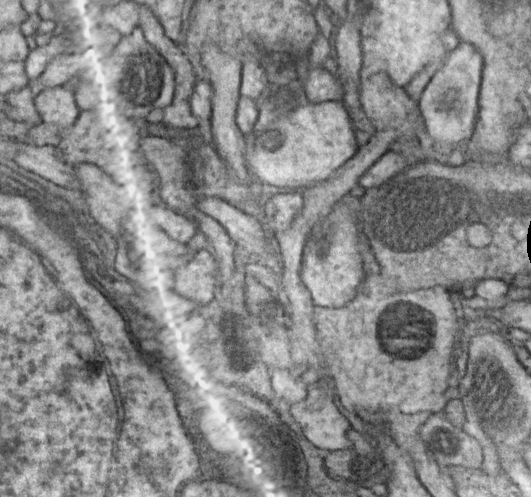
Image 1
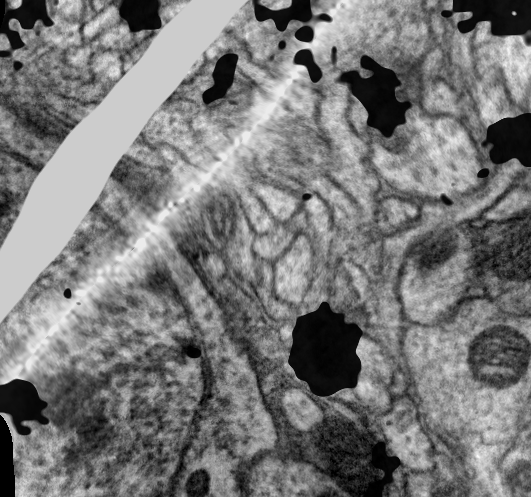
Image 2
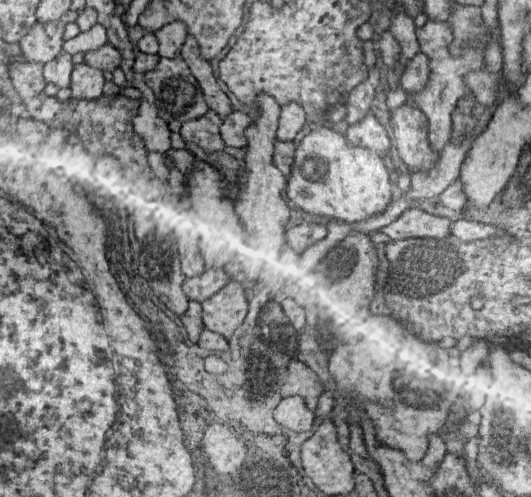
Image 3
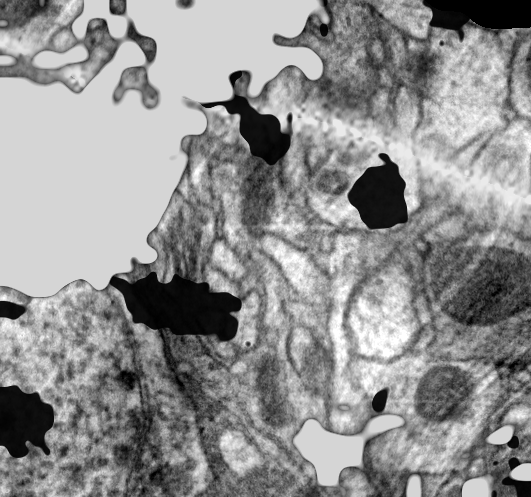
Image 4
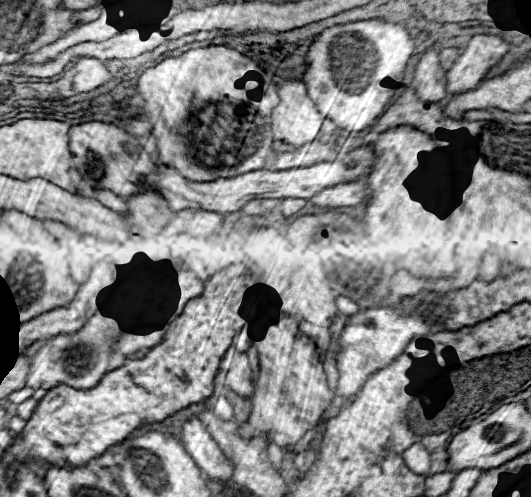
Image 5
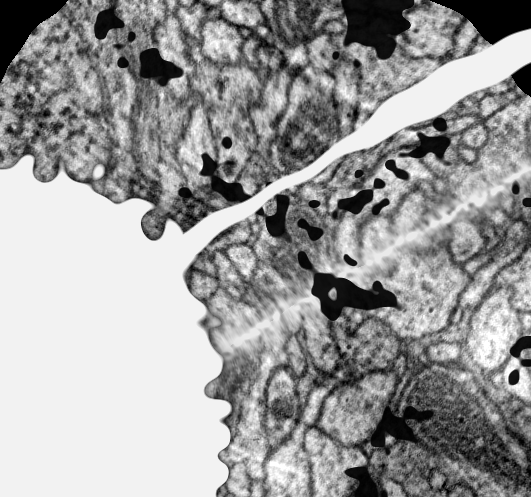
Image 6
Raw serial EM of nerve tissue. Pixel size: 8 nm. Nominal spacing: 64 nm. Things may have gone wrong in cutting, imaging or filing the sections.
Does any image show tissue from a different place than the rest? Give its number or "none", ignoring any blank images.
5

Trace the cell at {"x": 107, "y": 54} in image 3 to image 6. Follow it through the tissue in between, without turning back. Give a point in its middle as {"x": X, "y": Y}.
{"x": 246, "y": 13}

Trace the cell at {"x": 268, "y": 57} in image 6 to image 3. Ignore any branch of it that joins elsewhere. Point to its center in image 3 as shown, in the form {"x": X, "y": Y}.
{"x": 145, "y": 63}

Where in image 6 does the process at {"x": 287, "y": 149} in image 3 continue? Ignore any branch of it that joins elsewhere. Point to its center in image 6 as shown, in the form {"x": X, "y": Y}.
{"x": 374, "y": 234}

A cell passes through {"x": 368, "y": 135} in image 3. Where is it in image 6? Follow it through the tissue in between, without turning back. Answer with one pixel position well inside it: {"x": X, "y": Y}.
{"x": 468, "y": 242}

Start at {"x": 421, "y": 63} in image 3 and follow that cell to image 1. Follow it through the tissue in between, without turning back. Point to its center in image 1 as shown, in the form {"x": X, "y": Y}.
{"x": 368, "y": 22}

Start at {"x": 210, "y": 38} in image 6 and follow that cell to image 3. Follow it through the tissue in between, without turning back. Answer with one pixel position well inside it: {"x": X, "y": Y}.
{"x": 87, "y": 84}

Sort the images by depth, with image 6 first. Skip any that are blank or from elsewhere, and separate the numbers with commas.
6, 4, 1, 2, 3

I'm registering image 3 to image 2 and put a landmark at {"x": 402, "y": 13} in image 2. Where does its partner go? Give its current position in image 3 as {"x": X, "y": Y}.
{"x": 333, "y": 39}

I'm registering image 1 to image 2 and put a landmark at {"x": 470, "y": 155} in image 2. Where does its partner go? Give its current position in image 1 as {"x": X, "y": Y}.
{"x": 347, "y": 130}

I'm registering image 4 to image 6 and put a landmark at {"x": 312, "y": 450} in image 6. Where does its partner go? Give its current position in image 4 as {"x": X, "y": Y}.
{"x": 362, "y": 384}

